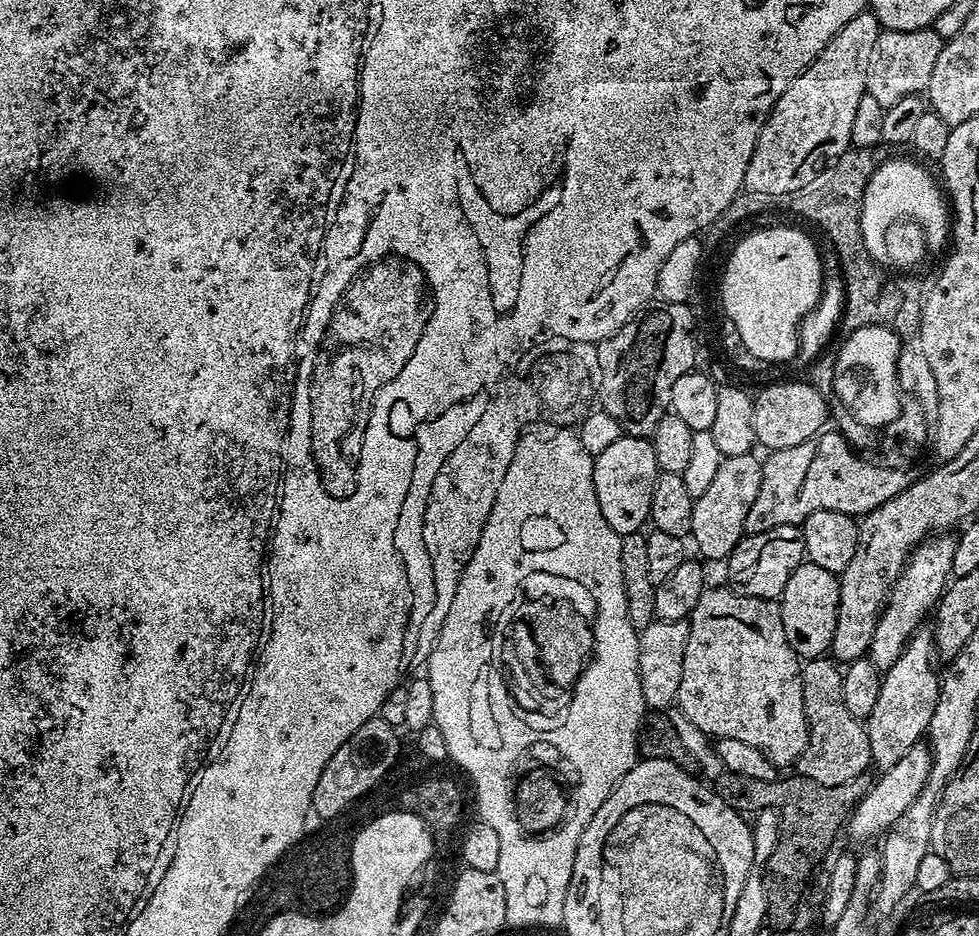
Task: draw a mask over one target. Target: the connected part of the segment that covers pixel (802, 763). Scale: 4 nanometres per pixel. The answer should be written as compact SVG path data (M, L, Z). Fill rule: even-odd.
M827 655L804 660L800 677L804 687L802 702L806 710L808 741L806 750L802 750L795 762L795 771L810 778L810 782L822 782L822 786L842 786L842 782L865 775L873 767L870 738L865 721L854 718L842 698L844 674L841 665Z

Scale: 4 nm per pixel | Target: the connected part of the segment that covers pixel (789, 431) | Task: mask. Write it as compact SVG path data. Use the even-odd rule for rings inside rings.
M803 379L792 380L789 384L768 384L759 393L755 393L754 434L757 445L764 450L777 452L790 446L799 446L807 440L815 440L828 420L828 404L826 396L814 385Z

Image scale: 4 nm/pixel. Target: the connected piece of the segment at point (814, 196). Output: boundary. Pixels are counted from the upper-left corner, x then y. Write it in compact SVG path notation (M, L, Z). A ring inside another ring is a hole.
M852 148L843 152L835 162L827 165L815 178L814 182L807 184L802 190L791 192L789 196L783 197L782 204L785 204L792 212L803 216L805 221L811 222L814 219L814 212L822 216L815 227L821 233L830 230L834 236L848 236L844 240L858 242L858 250L842 250L840 269L844 275L844 311L840 318L840 328L845 333L851 333L860 327L871 325L874 316L873 300L876 299L877 283L875 276L878 268L868 256L868 252L862 252L862 230L860 220L854 220L854 210L860 210L860 201L868 185L868 180L876 173L878 160L872 157L873 153L866 148Z

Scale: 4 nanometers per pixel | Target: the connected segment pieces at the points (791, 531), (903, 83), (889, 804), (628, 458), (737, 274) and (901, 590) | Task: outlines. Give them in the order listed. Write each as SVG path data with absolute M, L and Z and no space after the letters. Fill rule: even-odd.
M797 525L774 526L774 530L762 530L762 534L745 535L743 540L732 551L726 561L728 567L727 587L733 592L779 601L782 590L786 590L786 582L790 582L790 574L799 564L805 563L804 534Z
M935 27L918 30L881 30L878 42L870 53L870 66L866 70L866 92L882 106L889 108L902 98L927 93L930 74L934 74L934 62L944 48L944 41Z
M921 742L910 746L910 750L906 750L906 754L902 754L902 758L898 758L894 766L883 769L879 773L880 777L878 775L875 777L868 793L852 809L852 814L848 817L846 832L849 832L856 840L872 840L876 835L877 839L887 832L894 822L898 822L902 813L910 807L910 802L914 802L918 794L922 794L922 786L926 786L926 778L930 774L931 765L932 749L927 743Z
M621 434L618 442L612 443L607 450L602 450L602 454L594 457L592 461L594 494L598 498L598 510L602 510L602 518L606 518L606 522L610 522L610 530L614 530L623 538L632 532L640 532L643 529L643 524L649 523L650 494L654 494L654 482L657 475L654 446L651 439L642 436Z
M764 228L761 232L752 232L736 249L732 252L732 257L728 260L728 265L724 268L724 277L720 280L720 304L724 307L723 315L738 330L738 335L742 338L742 343L750 354L754 357L764 360L768 366L780 364L783 360L796 360L800 350L800 324L804 320L804 315L811 312L816 304L820 301L820 289L822 287L822 252L816 249L816 244L800 228Z
M932 534L920 541L918 547L912 549L904 571L896 579L884 611L880 613L880 621L874 630L874 638L868 647L868 656L876 663L876 667L886 670L898 662L904 645L912 637L912 633L921 627L924 615L931 613L940 602L940 596L950 583L952 563L954 562L954 546L956 536L952 534Z

